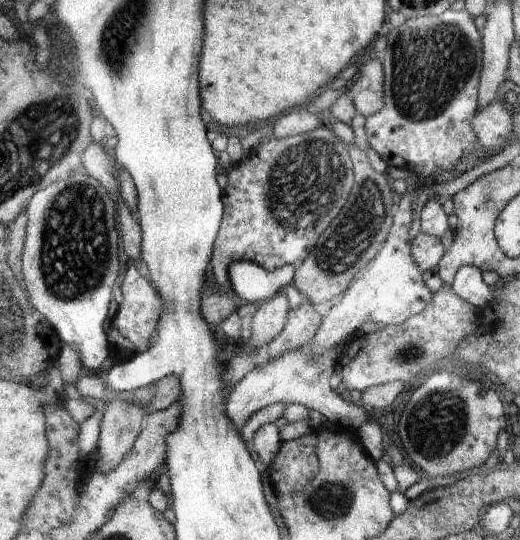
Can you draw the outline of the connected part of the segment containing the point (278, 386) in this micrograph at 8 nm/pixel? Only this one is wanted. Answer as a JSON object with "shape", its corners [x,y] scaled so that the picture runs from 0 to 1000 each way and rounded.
{"shape":[[[594,643],[581,646],[581,650],[558,650],[558,654],[550,654],[542,665],[519,669],[519,672],[508,676],[508,680],[496,680],[492,676],[483,689],[477,689],[458,709],[454,709],[448,722],[440,728],[435,765],[438,765],[438,772],[446,774],[450,787],[454,787],[454,794],[460,794],[463,804],[465,794],[473,791],[473,783],[485,776],[485,769],[494,761],[531,746],[588,750],[588,754],[606,757],[612,765],[621,767],[635,783],[640,781],[662,794],[683,800],[688,800],[690,791],[696,791],[696,787],[712,780],[710,756],[702,750],[685,752],[675,744],[662,743],[654,730],[646,728],[646,724],[638,720],[638,715],[635,715],[638,694],[642,694],[642,687],[646,687],[644,680],[654,667],[654,656],[660,644],[646,643],[646,646],[635,646],[635,650],[627,650],[627,654],[615,657],[615,661],[596,661],[592,648]]]}

